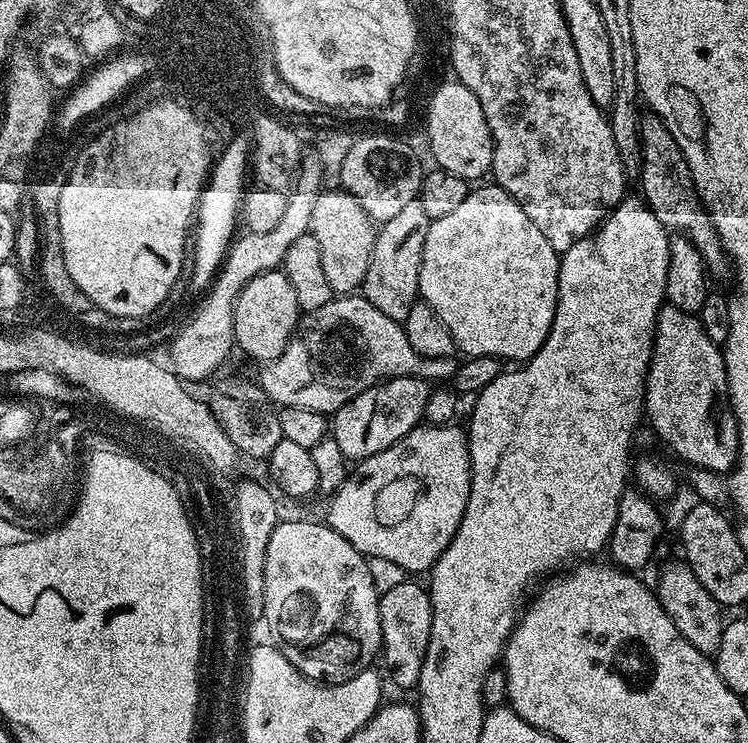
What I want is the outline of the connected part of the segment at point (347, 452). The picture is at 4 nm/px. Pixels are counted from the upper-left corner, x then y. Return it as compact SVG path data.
M403 376L393 380L381 380L373 388L367 388L362 394L358 394L346 406L342 406L330 420L330 438L338 442L338 450L349 461L359 462L394 446L410 430L414 430L424 420L424 407L428 401L430 384L427 380L421 380L419 376Z

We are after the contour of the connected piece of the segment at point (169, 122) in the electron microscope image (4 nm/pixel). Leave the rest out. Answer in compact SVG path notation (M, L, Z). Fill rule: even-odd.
M160 100L157 104L148 104L145 106L141 112L136 112L133 114L129 120L124 120L121 124L116 124L113 128L108 128L104 133L101 134L97 140L92 140L88 145L85 146L81 151L77 151L75 153L76 160L73 163L73 170L70 172L68 176L68 180L65 182L65 186L62 188L62 196L59 199L59 229L62 232L62 250L65 254L65 262L67 271L70 273L70 277L74 278L74 283L84 294L86 294L86 298L88 299L89 305L93 309L101 308L102 311L105 312L108 316L117 316L120 320L136 320L139 316L148 316L152 311L155 310L156 307L159 306L160 303L163 302L164 299L167 298L168 295L172 292L172 287L176 284L176 279L180 276L180 267L185 267L186 257L184 255L184 243L186 242L188 236L190 235L190 229L194 224L194 217L198 212L198 205L200 203L201 195L206 187L206 181L210 176L210 160L208 164L208 140L204 137L204 128L200 125L201 117L197 115L197 113L191 112L188 109L187 103L181 102L179 104L176 100Z

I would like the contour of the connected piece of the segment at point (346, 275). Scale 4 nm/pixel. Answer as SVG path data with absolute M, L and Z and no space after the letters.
M343 190L321 191L314 202L310 235L318 238L322 250L322 270L330 281L333 293L352 294L363 285L366 270L370 270L370 254L374 250L377 225L362 210L358 198Z

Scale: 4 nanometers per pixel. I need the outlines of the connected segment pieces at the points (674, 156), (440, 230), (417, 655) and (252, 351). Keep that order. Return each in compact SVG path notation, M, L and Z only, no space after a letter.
M655 114L639 117L640 131L640 172L638 177L639 195L648 209L662 222L665 228L676 232L683 232L689 240L694 242L698 254L702 254L704 266L709 277L729 279L730 261L724 254L724 247L714 230L714 222L708 217L708 209L700 202L700 195L696 193L694 178L690 174L690 166L678 146L674 142L674 134L664 125L664 121Z
M488 182L483 186L473 187L469 191L468 196L462 198L461 204L453 212L445 214L443 218L438 218L429 223L426 230L426 242L422 246L419 299L423 303L430 305L434 310L434 314L438 314L438 318L442 318L446 330L450 330L453 345L459 351L461 348L465 352L463 354L465 357L493 356L494 359L501 362L507 362L507 360L527 362L531 360L533 354L546 342L546 338L552 329L554 314L556 313L556 303L558 302L559 273L560 256L554 250L554 246L550 246L550 242L546 242L542 230L538 230L538 226L534 226L534 222L530 222L530 218L526 218L526 210L522 210L522 206L518 206L518 202L514 202L514 198L510 198L510 194L506 194L506 190L497 188L495 183Z
M405 580L393 589L381 593L379 600L379 620L382 622L382 661L388 667L388 676L400 688L415 689L420 683L422 662L426 658L426 646L430 646L430 627L433 626L433 606L427 589L421 584Z
M283 271L264 272L251 280L236 299L234 310L234 344L248 356L259 362L271 362L286 350L292 333L300 323L301 310L298 298L294 298L294 290L284 277Z

